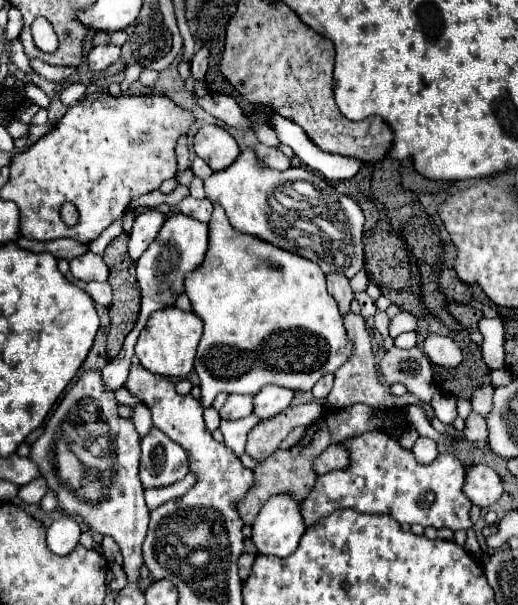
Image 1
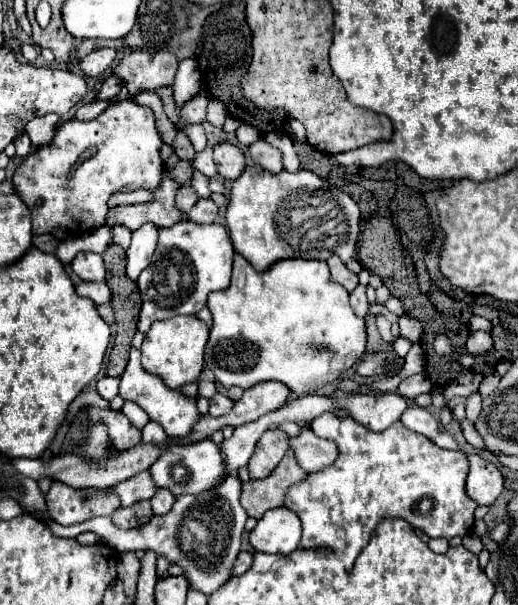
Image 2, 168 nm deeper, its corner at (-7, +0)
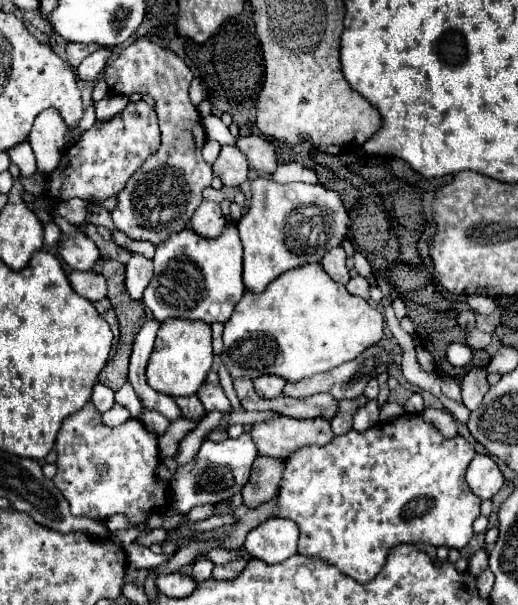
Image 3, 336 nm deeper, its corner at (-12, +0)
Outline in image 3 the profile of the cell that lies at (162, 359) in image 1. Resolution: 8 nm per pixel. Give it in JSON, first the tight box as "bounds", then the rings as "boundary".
{"bounds":[146,320,214,398],"boundary":[[[164,320],[160,324],[154,352],[150,356],[146,376],[148,384],[154,390],[160,390],[162,394],[168,394],[172,398],[178,396],[190,396],[196,394],[198,388],[204,384],[206,374],[210,372],[214,354],[212,354],[212,332],[210,326],[204,322],[192,322],[192,320]]]}

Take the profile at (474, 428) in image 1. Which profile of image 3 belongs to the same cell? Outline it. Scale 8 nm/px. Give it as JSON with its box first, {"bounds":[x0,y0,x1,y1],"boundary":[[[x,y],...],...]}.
{"bounds":[462,366,490,410],"boundary":[[[470,366],[466,376],[462,378],[462,402],[468,410],[476,410],[486,392],[490,390],[486,376],[484,376],[484,366]]]}

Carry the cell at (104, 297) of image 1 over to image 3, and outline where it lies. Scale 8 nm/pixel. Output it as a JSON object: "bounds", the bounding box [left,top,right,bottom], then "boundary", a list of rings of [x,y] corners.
{"bounds":[68,272,108,302],"boundary":[[[72,272],[68,278],[70,278],[72,288],[80,296],[88,298],[90,302],[98,302],[98,300],[106,298],[108,290],[106,290],[106,280],[102,274],[98,274],[98,272]]]}

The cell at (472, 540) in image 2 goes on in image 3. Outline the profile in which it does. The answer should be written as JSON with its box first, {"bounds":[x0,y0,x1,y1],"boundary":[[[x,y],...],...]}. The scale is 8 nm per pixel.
{"bounds":[468,550,488,576],"boundary":[[[478,550],[478,552],[474,552],[474,556],[470,558],[470,566],[468,566],[468,570],[470,570],[474,576],[478,576],[486,566],[488,566],[488,554],[486,554],[486,550]]]}

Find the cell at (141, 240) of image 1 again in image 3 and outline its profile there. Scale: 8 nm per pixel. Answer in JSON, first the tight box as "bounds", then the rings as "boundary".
{"bounds":[126,254,152,300],"boundary":[[[132,254],[132,258],[126,264],[126,290],[134,300],[142,298],[144,288],[148,286],[152,278],[152,260],[140,254]]]}

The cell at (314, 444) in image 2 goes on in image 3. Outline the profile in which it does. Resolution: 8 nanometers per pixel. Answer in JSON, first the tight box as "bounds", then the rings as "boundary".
{"bounds":[250,416,334,458],"boundary":[[[288,416],[254,424],[250,434],[258,452],[274,458],[288,458],[304,446],[326,446],[334,438],[330,422],[324,418],[296,420]]]}

